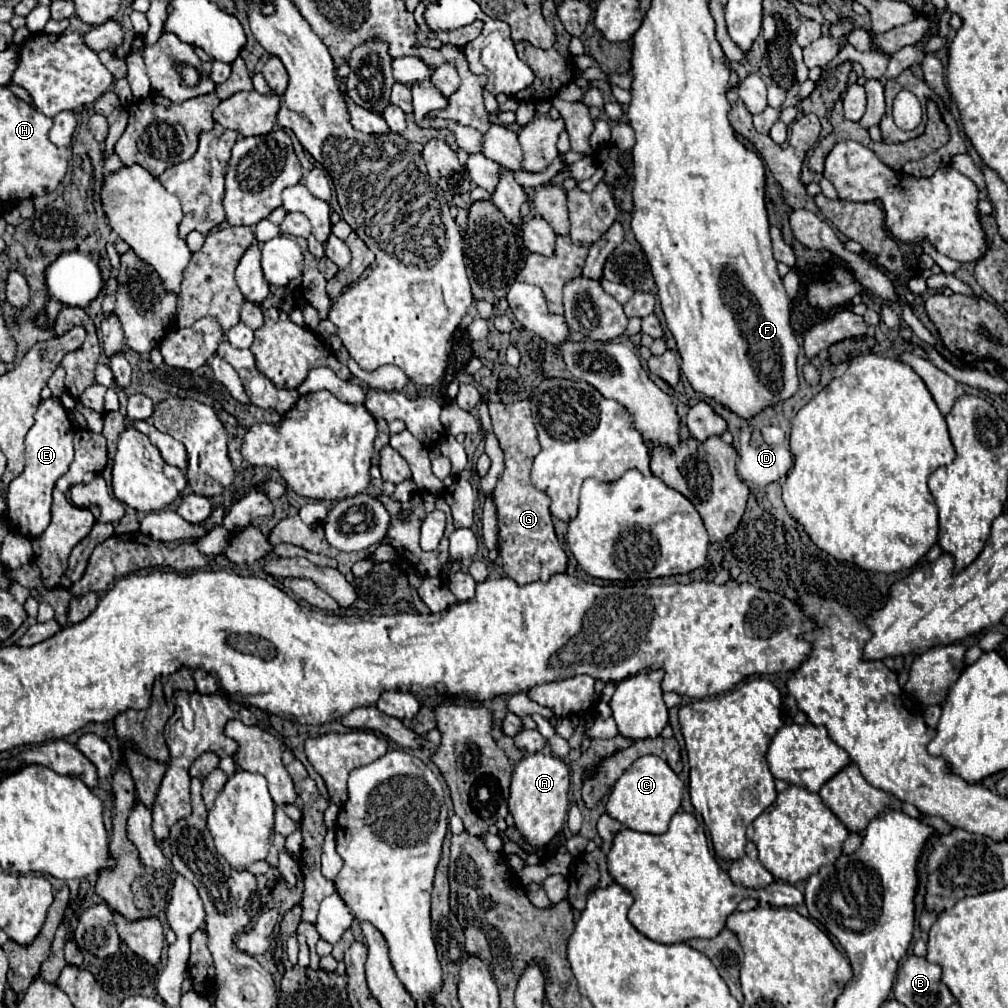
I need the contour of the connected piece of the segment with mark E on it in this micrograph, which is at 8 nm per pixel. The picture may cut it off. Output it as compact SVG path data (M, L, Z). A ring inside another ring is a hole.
M47 398L41 400L35 412L35 424L25 436L25 470L15 476L7 488L7 518L11 526L25 538L37 538L45 526L51 522L51 492L73 462L73 424L61 398Z

